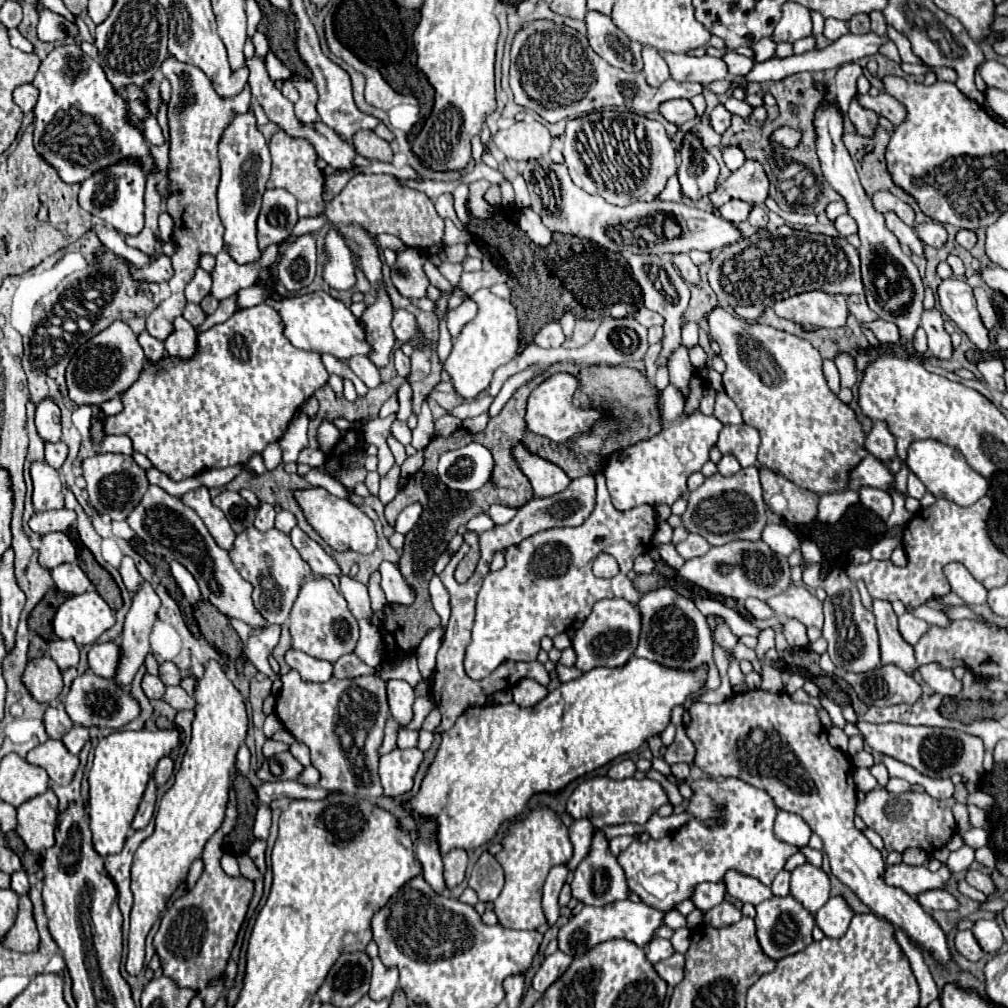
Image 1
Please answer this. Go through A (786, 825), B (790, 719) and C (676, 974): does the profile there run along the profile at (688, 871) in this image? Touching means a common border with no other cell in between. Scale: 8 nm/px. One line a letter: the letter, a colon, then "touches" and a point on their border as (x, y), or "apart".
A: touches (779, 838)
B: touches (748, 784)
C: apart

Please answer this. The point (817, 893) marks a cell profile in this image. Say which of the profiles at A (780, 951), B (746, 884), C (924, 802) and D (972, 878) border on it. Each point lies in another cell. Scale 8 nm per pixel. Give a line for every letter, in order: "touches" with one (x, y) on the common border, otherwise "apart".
A: touches (801, 904)
B: apart
C: apart
D: apart

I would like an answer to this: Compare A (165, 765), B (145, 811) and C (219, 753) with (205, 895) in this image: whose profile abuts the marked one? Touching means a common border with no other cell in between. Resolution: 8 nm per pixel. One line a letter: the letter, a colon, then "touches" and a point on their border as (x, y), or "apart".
A: apart
B: apart
C: touches (221, 822)

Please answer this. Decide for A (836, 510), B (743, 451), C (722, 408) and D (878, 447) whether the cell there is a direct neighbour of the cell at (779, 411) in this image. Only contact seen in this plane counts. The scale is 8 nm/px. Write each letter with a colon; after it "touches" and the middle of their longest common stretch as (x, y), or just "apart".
A: touches (833, 492)
B: touches (759, 437)
C: touches (734, 404)
D: touches (865, 446)

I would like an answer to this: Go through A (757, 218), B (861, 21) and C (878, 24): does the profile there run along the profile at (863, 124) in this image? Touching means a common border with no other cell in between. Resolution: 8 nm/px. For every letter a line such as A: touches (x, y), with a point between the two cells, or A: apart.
A: apart
B: apart
C: apart

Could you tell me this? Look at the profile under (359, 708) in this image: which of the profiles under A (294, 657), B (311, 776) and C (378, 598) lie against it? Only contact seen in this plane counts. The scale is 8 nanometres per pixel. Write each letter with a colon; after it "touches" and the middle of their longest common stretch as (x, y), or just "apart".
A: touches (309, 681)
B: touches (318, 772)
C: apart

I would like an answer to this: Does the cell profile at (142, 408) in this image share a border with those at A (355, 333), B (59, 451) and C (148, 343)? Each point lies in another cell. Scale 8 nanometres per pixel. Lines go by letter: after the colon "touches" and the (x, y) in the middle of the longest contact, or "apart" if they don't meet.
A: touches (284, 333)
B: apart
C: touches (156, 359)

